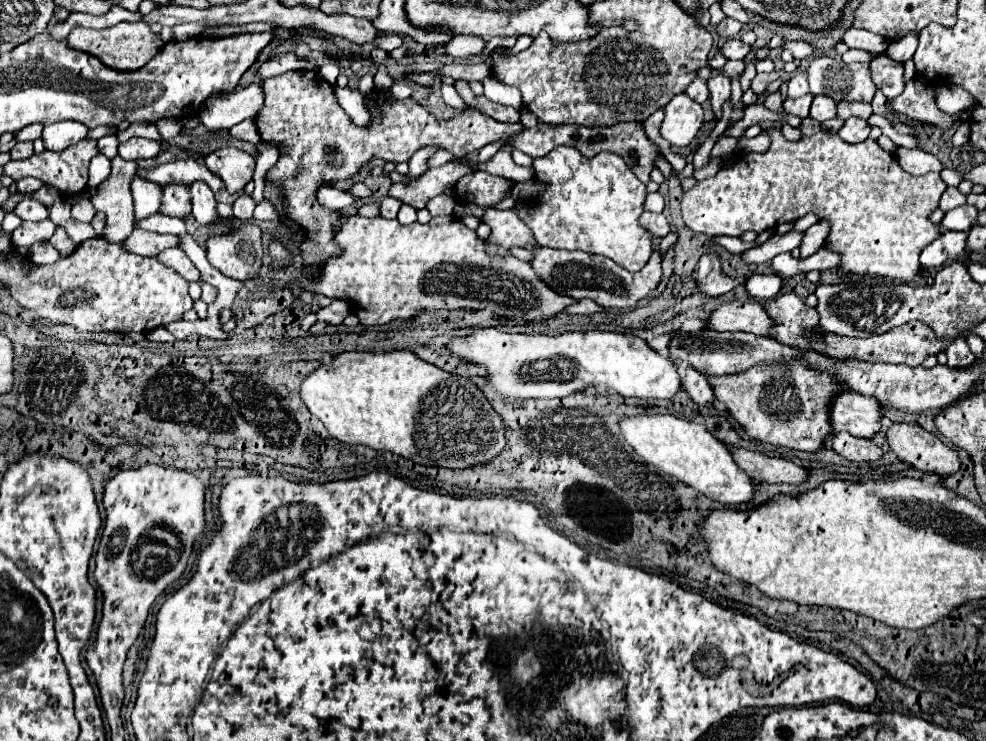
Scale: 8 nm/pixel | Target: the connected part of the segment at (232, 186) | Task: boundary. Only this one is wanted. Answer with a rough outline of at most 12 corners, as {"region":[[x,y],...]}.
{"region":[[233,146],[207,154],[205,164],[229,194],[251,182],[255,158]]}

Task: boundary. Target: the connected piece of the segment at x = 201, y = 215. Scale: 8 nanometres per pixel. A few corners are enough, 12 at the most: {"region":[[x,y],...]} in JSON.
{"region":[[193,182],[193,218],[201,226],[223,222],[205,182]]}

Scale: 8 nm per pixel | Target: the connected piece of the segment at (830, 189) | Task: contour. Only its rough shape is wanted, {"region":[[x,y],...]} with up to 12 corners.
{"region":[[767,130],[697,180],[683,222],[831,222],[851,274],[911,282],[947,184],[875,140]]}

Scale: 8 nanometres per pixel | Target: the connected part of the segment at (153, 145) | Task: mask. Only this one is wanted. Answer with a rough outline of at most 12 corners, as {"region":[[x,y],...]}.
{"region":[[145,138],[119,144],[125,160],[155,158],[161,144]]}

